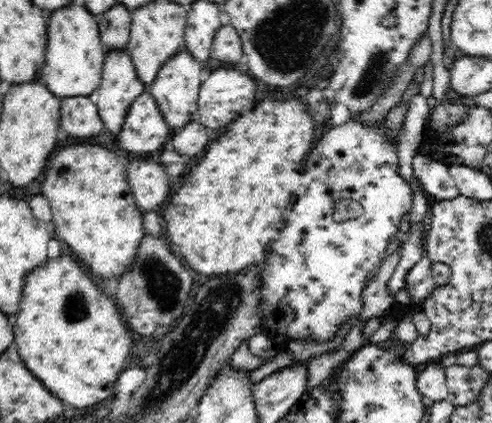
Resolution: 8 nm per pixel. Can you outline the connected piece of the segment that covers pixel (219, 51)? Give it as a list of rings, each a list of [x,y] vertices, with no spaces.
[[[232,24],[221,25],[214,35],[214,41],[210,45],[210,61],[224,61],[224,63],[236,63],[243,55],[243,47]]]

